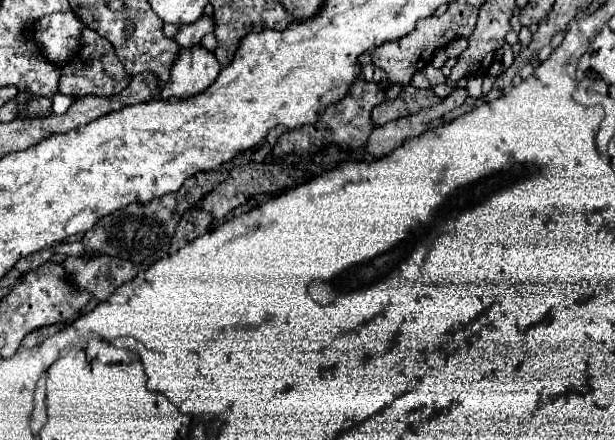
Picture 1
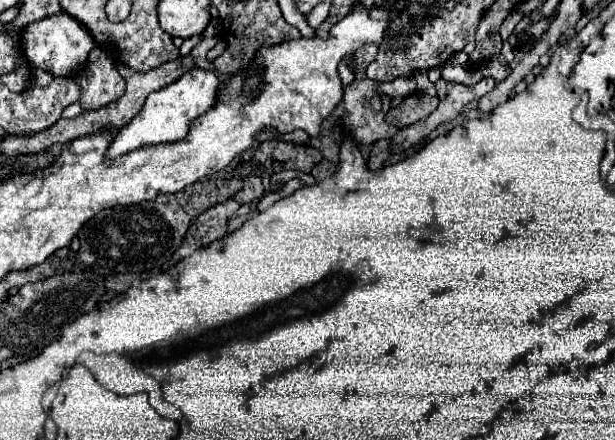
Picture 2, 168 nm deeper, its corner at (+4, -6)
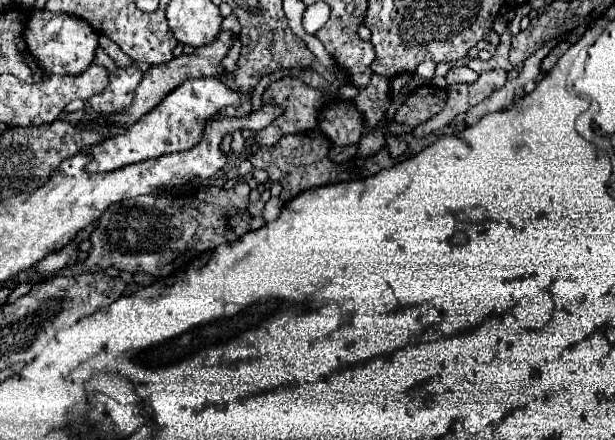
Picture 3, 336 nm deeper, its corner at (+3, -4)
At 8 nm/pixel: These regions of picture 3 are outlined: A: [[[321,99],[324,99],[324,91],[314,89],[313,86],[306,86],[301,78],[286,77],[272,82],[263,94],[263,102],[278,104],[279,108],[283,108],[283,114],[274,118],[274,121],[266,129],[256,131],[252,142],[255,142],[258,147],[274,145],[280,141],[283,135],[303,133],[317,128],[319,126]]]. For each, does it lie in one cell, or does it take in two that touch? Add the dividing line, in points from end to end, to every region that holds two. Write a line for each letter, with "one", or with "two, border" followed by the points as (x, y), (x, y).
A: one

